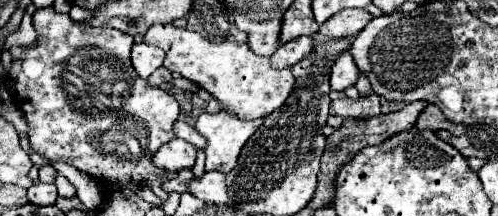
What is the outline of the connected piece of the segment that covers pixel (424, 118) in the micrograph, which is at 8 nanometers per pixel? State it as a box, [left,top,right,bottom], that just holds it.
[415,104,467,136]

